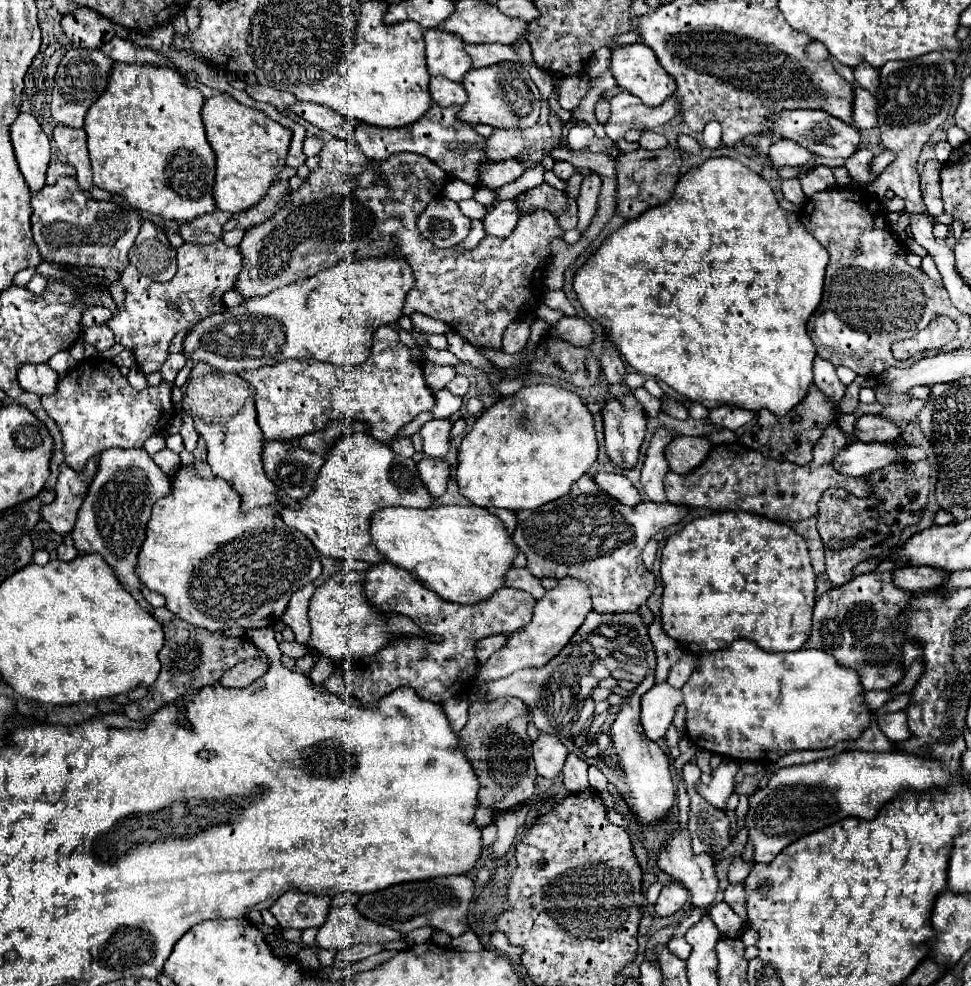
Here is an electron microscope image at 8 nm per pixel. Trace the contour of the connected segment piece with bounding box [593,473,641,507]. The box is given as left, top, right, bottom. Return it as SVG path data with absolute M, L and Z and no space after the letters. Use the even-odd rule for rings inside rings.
M597 473L593 479L601 485L603 491L607 491L611 497L615 497L623 505L639 505L641 493L635 489L635 485L621 473Z

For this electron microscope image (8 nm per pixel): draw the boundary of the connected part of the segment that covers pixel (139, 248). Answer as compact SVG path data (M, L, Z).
M145 219L143 227L129 249L129 261L139 273L155 281L171 281L177 271L177 249L169 243L163 231L157 231L153 221Z

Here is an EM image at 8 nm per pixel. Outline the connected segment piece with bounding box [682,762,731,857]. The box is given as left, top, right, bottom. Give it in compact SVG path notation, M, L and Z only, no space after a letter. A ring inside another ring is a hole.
M688 762L683 767L684 781L690 799L689 831L693 841L695 853L707 853L711 857L719 855L723 849L729 847L729 819L723 811L707 805L695 791L695 784L700 780L701 770L694 762ZM705 807L709 807L705 811ZM713 811L713 813L711 813Z

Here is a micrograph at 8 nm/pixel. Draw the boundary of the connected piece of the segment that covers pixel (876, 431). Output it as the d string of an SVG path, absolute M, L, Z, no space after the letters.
M863 415L855 425L857 439L869 441L895 441L901 435L901 429L895 421L885 419L883 415Z

